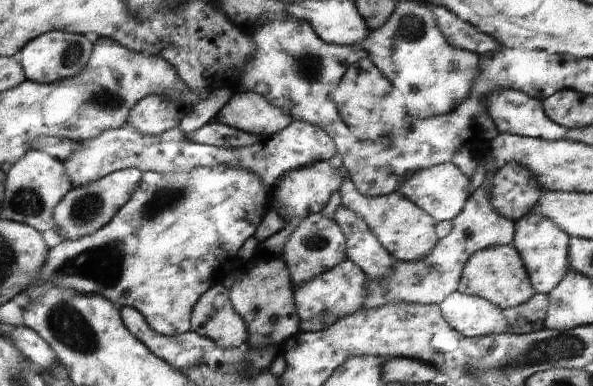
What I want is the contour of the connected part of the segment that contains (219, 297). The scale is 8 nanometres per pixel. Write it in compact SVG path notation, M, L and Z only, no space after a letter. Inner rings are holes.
M222 283L212 285L206 293L203 293L192 312L190 331L199 334L200 337L207 337L226 349L244 348L250 335L247 323L239 313L236 313L229 290Z

